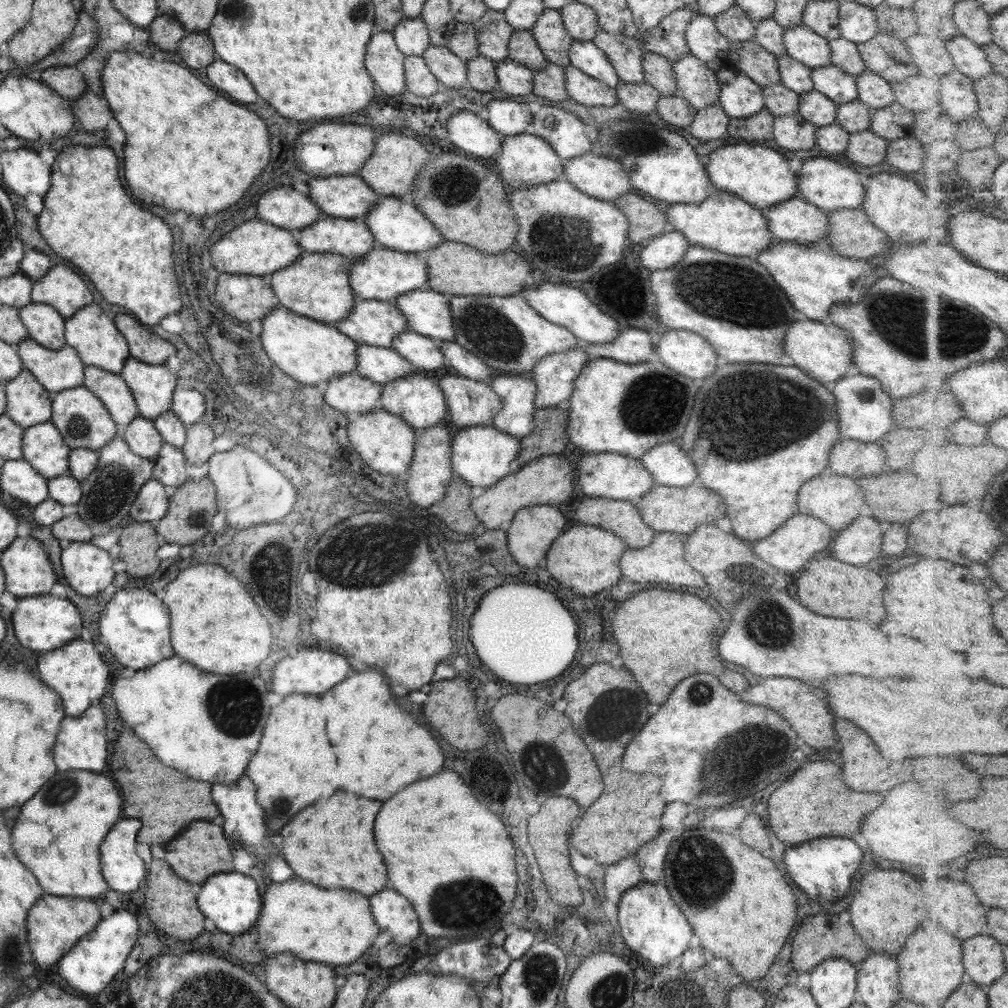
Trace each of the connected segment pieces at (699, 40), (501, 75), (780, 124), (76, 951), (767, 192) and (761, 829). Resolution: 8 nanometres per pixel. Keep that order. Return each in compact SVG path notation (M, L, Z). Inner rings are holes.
M695 14L685 31L688 52L706 66L717 72L717 68L728 60L728 39L719 34L712 16Z
M507 58L495 62L495 72L498 88L503 92L513 96L532 92L532 71L522 64Z
M797 113L774 118L772 139L785 150L809 150L815 140L815 129L810 122L801 119Z
M117 910L99 923L87 934L84 934L72 947L56 962L61 978L73 986L78 992L85 994L99 994L114 976L120 976L125 959L136 941L137 920L127 910Z
M735 140L733 144L711 150L707 158L709 163L705 165L705 172L712 190L737 195L755 209L764 211L798 196L795 172L789 169L785 158L773 149L760 145L750 146L746 142L741 144L739 140Z
M751 812L743 817L743 822L739 823L739 840L743 844L747 844L749 848L757 850L761 856L767 856L769 860L773 860L775 866L779 868L779 872L785 874L783 864L779 860L775 860L775 856L771 852L769 838L767 838L767 828L759 818L761 818L761 814L751 814Z

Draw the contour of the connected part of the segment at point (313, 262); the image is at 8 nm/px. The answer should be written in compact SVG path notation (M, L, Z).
M335 253L300 254L295 263L271 273L266 281L273 290L276 300L283 308L298 316L307 317L312 321L319 321L333 327L337 321L343 320L349 315L355 300L357 300L351 292L351 288L349 288L348 272L350 264L350 260Z

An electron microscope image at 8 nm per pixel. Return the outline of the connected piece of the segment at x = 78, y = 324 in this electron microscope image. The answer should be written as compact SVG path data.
M93 303L64 320L64 342L76 350L83 367L99 368L113 375L120 375L123 363L130 358L123 336L115 329L112 320L99 310L99 306L93 306Z

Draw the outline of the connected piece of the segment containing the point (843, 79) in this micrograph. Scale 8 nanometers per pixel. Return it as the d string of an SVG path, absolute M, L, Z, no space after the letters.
M829 64L810 71L813 90L825 95L837 106L857 99L854 76L839 71Z

